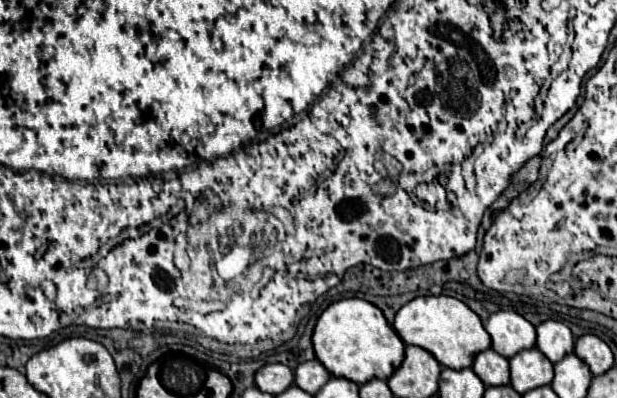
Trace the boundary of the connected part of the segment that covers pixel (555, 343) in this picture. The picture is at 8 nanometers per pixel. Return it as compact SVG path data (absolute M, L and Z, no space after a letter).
M547 320L537 326L537 348L555 364L563 356L573 352L575 338L571 330L555 320Z

